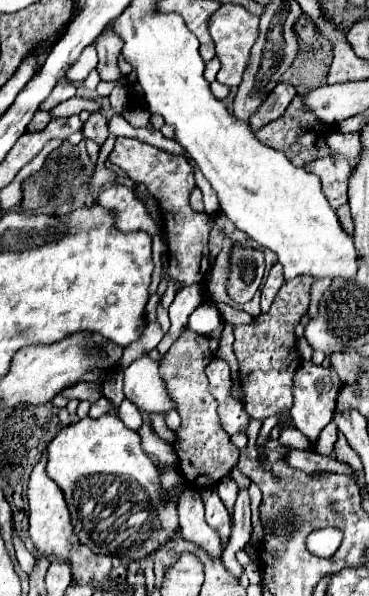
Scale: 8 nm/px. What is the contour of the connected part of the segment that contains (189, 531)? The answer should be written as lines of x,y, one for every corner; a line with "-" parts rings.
184,490
178,500
178,520
182,536
198,546
204,546
208,554
216,554
222,558
224,546
220,544
220,536
214,528
210,528
204,520
204,502
198,490

